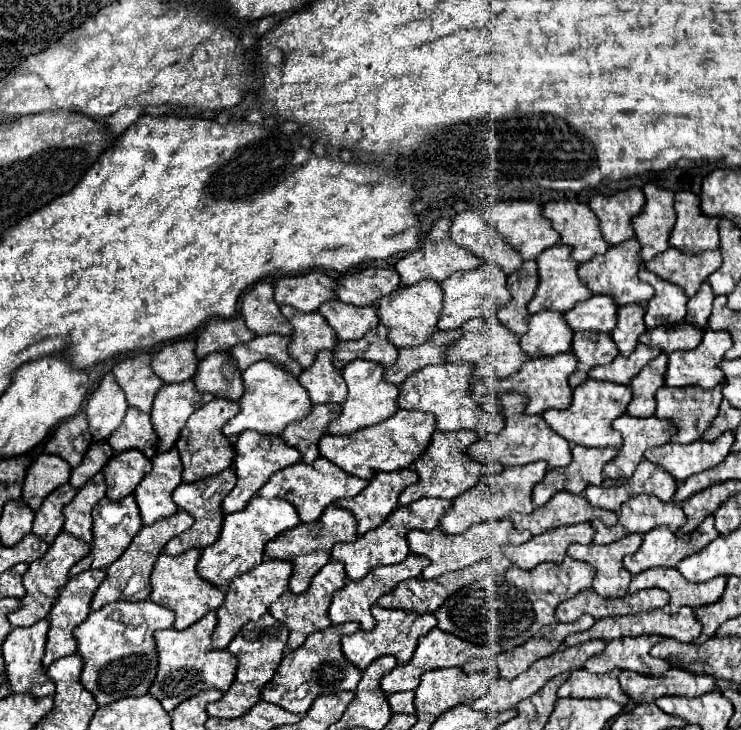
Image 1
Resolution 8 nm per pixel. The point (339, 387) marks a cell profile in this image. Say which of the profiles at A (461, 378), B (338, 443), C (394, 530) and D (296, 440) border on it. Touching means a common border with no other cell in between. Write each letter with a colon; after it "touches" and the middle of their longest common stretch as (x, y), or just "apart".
A: apart
B: apart
C: apart
D: touches (327, 402)

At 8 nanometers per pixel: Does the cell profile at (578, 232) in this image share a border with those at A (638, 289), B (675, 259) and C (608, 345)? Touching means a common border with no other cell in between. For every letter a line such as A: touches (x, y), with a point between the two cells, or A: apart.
A: touches (595, 255)
B: apart
C: apart

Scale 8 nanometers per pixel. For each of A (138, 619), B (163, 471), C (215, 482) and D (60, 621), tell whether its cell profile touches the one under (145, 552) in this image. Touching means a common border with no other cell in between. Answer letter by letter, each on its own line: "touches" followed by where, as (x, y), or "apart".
A: touches (120, 601)
B: touches (162, 519)
C: touches (182, 531)
D: touches (96, 589)

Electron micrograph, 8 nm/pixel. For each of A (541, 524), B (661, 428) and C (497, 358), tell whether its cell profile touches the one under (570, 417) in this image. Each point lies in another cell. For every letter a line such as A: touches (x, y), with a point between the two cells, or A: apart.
A: apart
B: touches (617, 430)
C: apart

